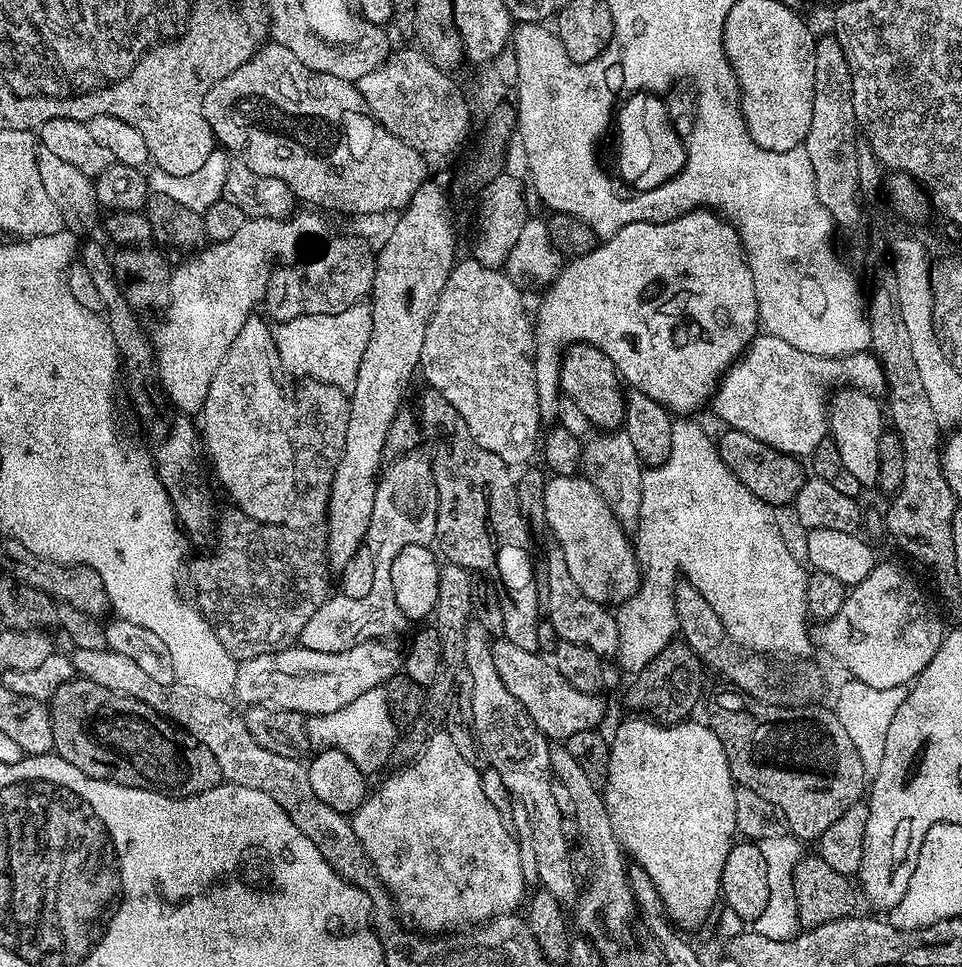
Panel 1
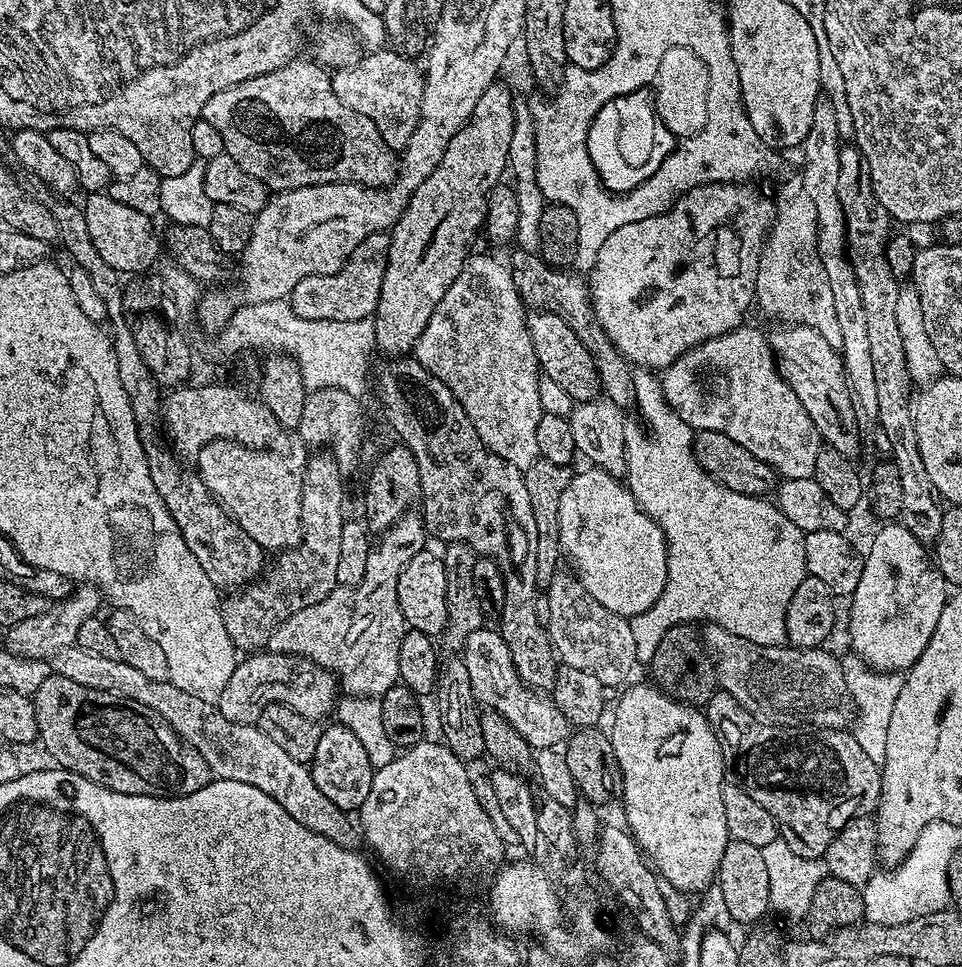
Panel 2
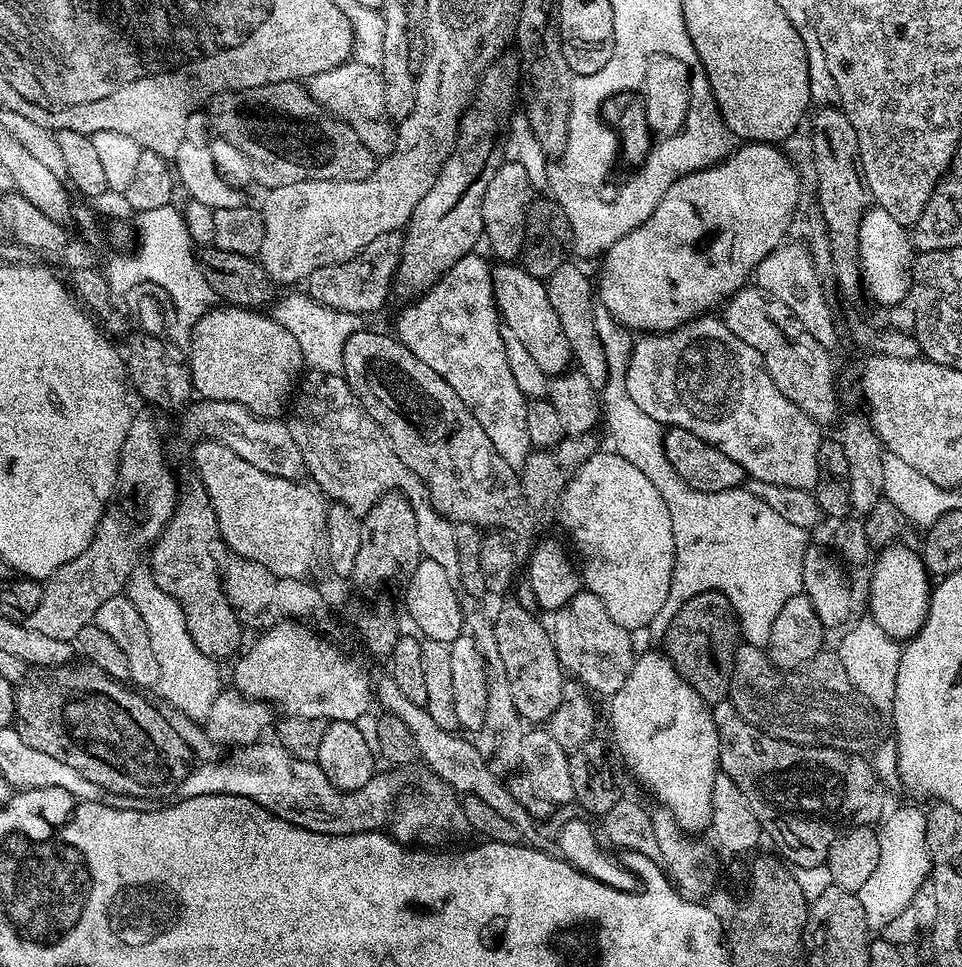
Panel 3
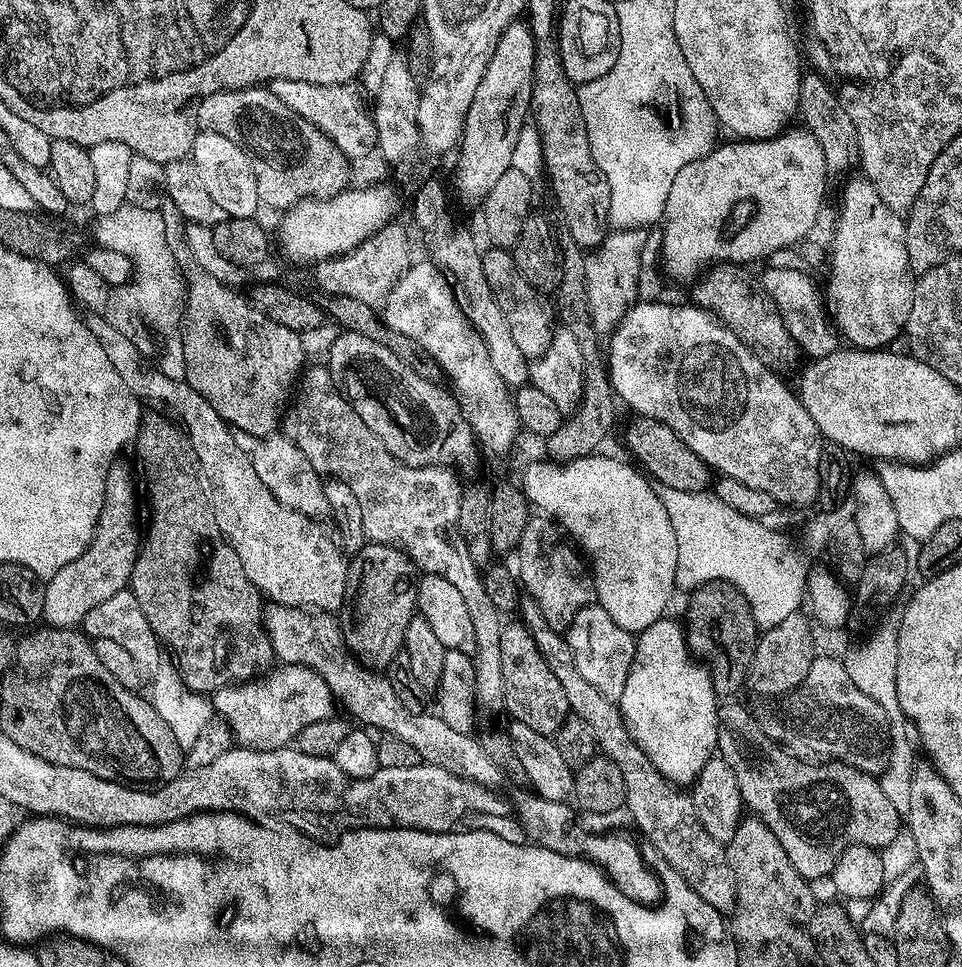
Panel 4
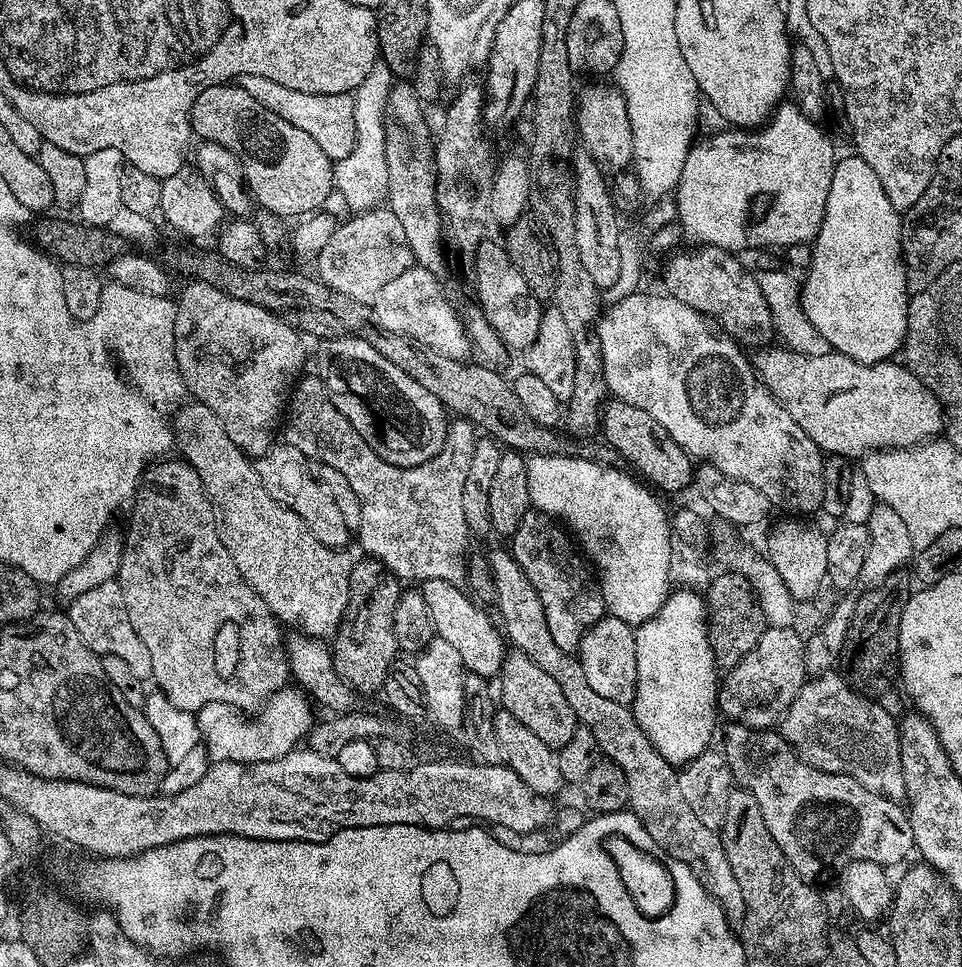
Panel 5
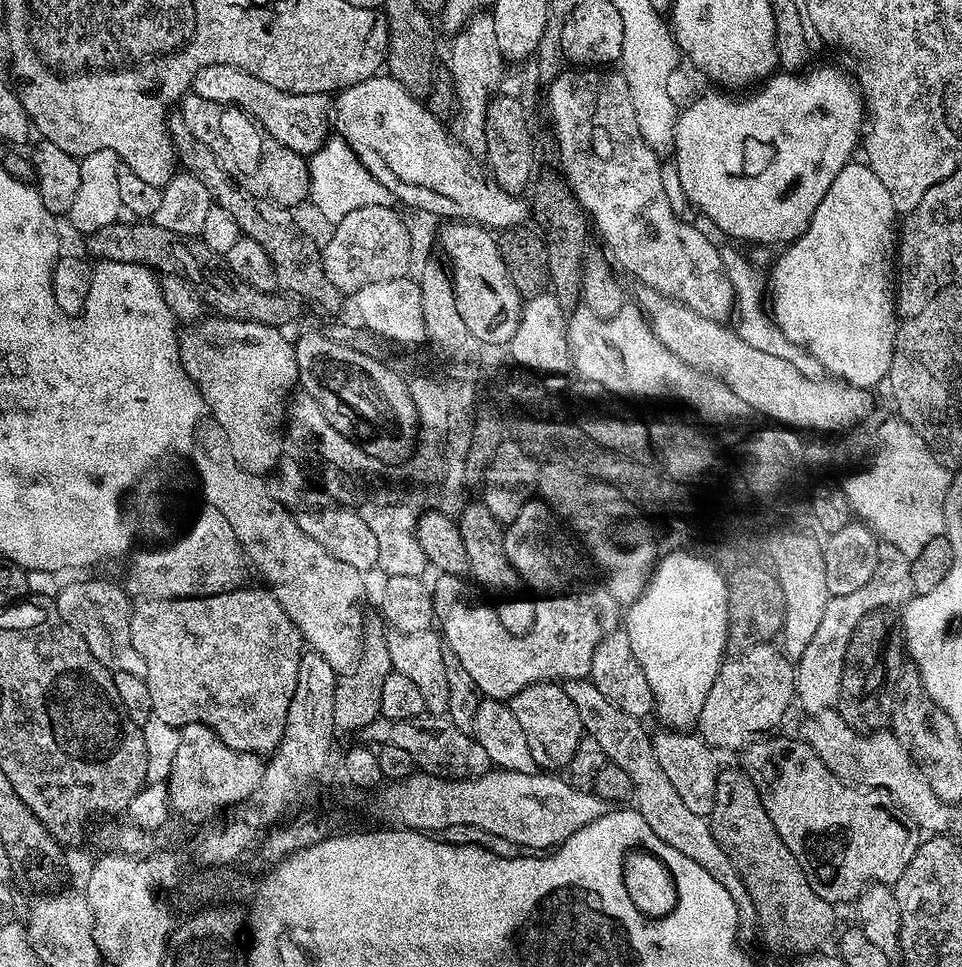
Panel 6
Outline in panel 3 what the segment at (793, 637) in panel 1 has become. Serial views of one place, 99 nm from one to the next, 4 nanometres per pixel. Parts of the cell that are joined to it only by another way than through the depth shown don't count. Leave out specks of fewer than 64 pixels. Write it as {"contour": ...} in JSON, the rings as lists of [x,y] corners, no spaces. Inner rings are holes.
{"contour":[[[602,306],[597,307],[594,324],[598,326],[598,338],[602,338],[602,350],[606,350],[608,367],[608,385],[602,390],[603,427],[608,427],[611,447],[619,456],[626,458],[626,462],[634,462],[634,466],[654,482],[654,490],[662,494],[662,502],[666,502],[674,526],[676,561],[670,594],[666,602],[662,602],[662,610],[654,614],[650,632],[656,638],[663,637],[667,629],[664,624],[670,626],[674,614],[682,610],[686,601],[703,592],[721,592],[732,603],[740,636],[749,644],[767,645],[778,610],[782,610],[790,598],[801,595],[802,562],[810,545],[809,529],[786,522],[782,514],[770,510],[770,506],[766,506],[762,498],[750,494],[747,487],[703,493],[687,485],[667,460],[665,429],[630,398],[626,374],[633,333],[623,328]]]}

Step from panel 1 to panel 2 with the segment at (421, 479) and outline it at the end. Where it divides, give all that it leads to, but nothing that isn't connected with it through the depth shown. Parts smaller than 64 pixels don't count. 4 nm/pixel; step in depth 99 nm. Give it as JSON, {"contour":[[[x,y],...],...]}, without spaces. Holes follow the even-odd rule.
{"contour":[[[412,510],[405,512],[394,527],[379,537],[370,558],[366,558],[366,574],[358,586],[337,586],[322,602],[306,606],[306,610],[298,610],[298,614],[290,614],[286,622],[273,630],[267,647],[288,658],[311,661],[340,678],[345,676],[360,684],[391,685],[398,677],[398,646],[402,646],[406,631],[398,606],[398,578],[404,563],[426,548],[423,519],[414,513]]]}

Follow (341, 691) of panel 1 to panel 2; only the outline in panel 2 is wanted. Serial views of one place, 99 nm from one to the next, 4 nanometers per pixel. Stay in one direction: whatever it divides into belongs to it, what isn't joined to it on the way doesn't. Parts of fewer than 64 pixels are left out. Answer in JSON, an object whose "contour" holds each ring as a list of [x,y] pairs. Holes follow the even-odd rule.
{"contour":[[[260,650],[251,653],[237,663],[230,681],[226,682],[222,694],[217,700],[217,708],[227,721],[239,724],[257,723],[260,718],[260,709],[265,704],[281,703],[303,717],[321,721],[332,708],[336,701],[335,675],[328,669],[321,668],[311,661],[301,661],[293,668],[293,661],[283,653],[275,653],[271,650]]]}

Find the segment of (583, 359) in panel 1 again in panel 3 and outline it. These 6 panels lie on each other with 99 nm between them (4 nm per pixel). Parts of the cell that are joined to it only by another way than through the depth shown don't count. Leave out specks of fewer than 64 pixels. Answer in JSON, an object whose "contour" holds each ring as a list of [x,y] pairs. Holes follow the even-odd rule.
{"contour":[[[500,262],[492,269],[492,285],[495,288],[496,305],[503,327],[510,333],[511,339],[517,340],[534,357],[534,362],[538,362],[538,366],[549,378],[569,371],[573,363],[570,342],[566,342],[562,322],[558,322],[558,314],[554,314],[554,306],[550,306],[547,283],[539,276],[530,275],[519,263]]]}

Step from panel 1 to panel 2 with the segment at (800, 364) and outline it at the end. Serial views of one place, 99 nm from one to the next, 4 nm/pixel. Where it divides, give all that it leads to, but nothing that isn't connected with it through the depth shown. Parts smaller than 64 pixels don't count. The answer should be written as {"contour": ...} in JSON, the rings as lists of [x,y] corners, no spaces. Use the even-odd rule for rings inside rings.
{"contour":[[[741,326],[718,338],[702,342],[678,357],[669,368],[663,369],[659,382],[666,402],[679,414],[682,422],[686,422],[693,430],[726,434],[734,442],[738,442],[739,446],[750,450],[754,458],[762,458],[762,462],[766,462],[776,471],[777,477],[786,480],[815,477],[818,454],[822,447],[818,430],[814,422],[810,422],[810,414],[802,410],[798,394],[790,390],[777,368],[767,335],[756,328],[748,327]]]}

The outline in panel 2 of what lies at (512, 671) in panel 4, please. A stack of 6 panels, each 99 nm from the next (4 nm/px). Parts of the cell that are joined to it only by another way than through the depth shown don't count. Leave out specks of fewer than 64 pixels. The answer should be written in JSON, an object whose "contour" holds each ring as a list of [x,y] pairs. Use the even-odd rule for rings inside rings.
{"contour":[[[509,575],[504,581],[504,605],[498,617],[498,631],[510,650],[510,658],[522,682],[533,690],[551,690],[556,677],[558,657],[547,627],[539,625],[534,614],[537,593],[538,589],[531,579],[523,580],[520,576]]]}

